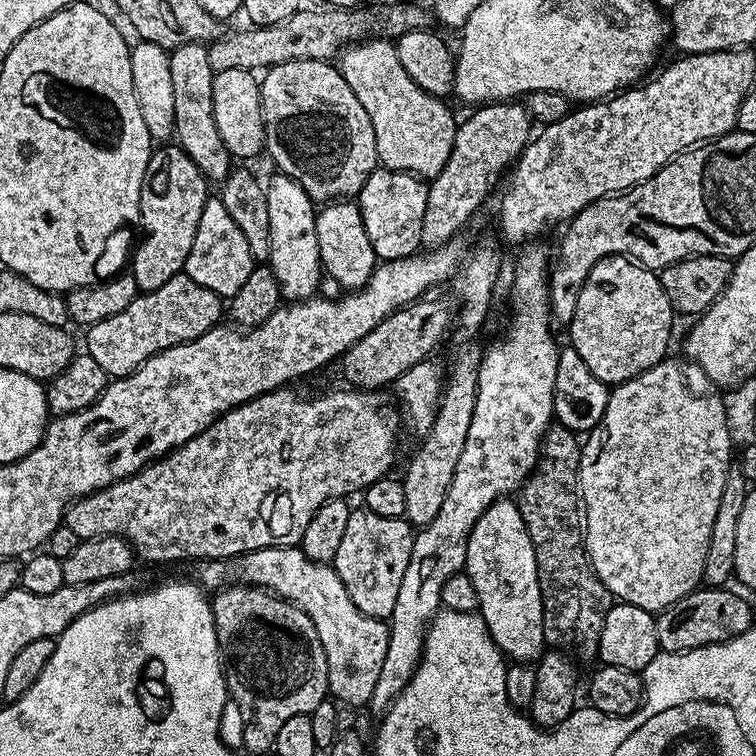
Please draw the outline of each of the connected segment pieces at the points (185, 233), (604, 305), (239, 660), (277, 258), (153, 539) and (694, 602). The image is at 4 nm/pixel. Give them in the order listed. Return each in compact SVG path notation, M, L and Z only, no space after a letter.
M160 146L153 151L152 157L148 159L148 165L146 166L146 174L144 175L144 181L142 182L142 190L140 191L140 214L138 217L139 223L144 223L144 241L136 248L136 253L132 256L132 268L130 268L130 274L134 278L137 289L141 293L153 292L158 290L158 286L166 286L166 282L170 282L170 278L181 275L184 271L184 263L186 258L190 254L190 246L194 246L194 234L198 230L198 218L202 218L202 206L206 206L206 202L210 198L210 181L208 181L204 175L198 170L198 166L194 166L194 162L190 162L190 158L185 154L179 146L171 146L172 148L164 148L168 146Z
M607 256L592 267L578 294L574 318L567 325L568 332L572 335L570 346L578 350L582 362L590 366L590 374L594 374L594 378L609 386L625 384L638 374L650 370L669 355L672 319L674 313L670 306L670 298L666 298L666 290L662 290L662 282L653 269L645 268L643 264L637 264L635 260L626 256Z
M236 582L219 589L210 603L228 695L240 707L240 716L244 719L244 744L252 752L271 753L280 727L290 718L309 715L329 695L326 654L322 650L322 642L318 642L318 630L314 630L310 614L267 588Z
M276 174L272 181L267 181L268 205L270 206L270 254L267 263L270 265L274 278L278 278L280 295L285 301L310 300L317 295L320 287L322 269L320 251L318 250L318 234L316 233L316 213L314 201L288 176Z
M292 386L275 388L272 392L247 400L246 403L223 412L209 428L190 438L181 448L174 449L159 460L153 460L151 464L145 466L140 472L135 472L133 476L114 482L97 492L91 492L89 496L82 496L79 500L73 500L65 511L62 523L70 526L70 530L74 530L74 534L78 534L81 541L93 540L95 536L121 536L123 540L131 544L133 552L141 561L149 560L152 564L168 564L171 560L203 562L209 558L231 561L254 550L291 548L299 545L302 534L306 534L306 526L310 526L310 518L314 518L318 506L322 506L328 500L351 497L351 492L359 493L361 489L369 488L371 484L393 471L392 467L396 464L396 443L400 440L400 428L402 432L402 416L398 408L396 412L397 405L384 390L360 391L344 386L341 392L328 392L325 396L303 396L294 389L295 387Z
M697 587L695 592L686 594L678 602L674 602L669 608L663 608L656 616L656 629L658 630L658 642L661 649L666 652L689 652L702 646L721 644L734 639L738 634L753 627L752 608L736 592L728 592L727 587Z

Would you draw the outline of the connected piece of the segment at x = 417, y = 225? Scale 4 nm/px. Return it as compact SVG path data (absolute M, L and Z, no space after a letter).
M377 166L366 178L362 190L358 193L358 203L362 214L362 226L366 226L366 234L370 238L370 246L374 246L377 261L397 260L414 256L422 248L422 218L426 218L426 198L428 184L412 172L399 172L383 166Z

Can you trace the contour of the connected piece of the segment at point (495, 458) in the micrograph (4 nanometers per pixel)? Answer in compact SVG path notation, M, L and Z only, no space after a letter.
M532 242L523 249L524 253L516 260L516 269L512 272L512 304L516 307L516 317L508 328L508 333L501 340L493 342L489 348L483 349L480 358L476 401L474 402L474 418L470 418L470 431L466 434L466 446L462 446L462 458L458 458L458 466L454 470L454 478L450 482L450 490L446 490L446 498L442 502L438 514L429 524L423 525L413 535L410 562L406 562L406 574L402 574L402 587L398 589L398 598L394 601L394 610L388 624L388 645L386 659L382 661L382 670L378 673L378 682L374 685L374 694L370 708L377 714L387 712L388 707L402 694L404 687L420 665L420 656L424 653L424 636L433 616L441 611L442 586L451 576L465 571L468 539L474 530L474 522L486 514L486 510L494 502L519 493L525 480L536 468L536 459L540 456L540 444L544 434L554 420L554 378L558 374L558 358L560 348L556 344L556 336L552 333L554 317L548 299L548 278L550 275L550 252Z

